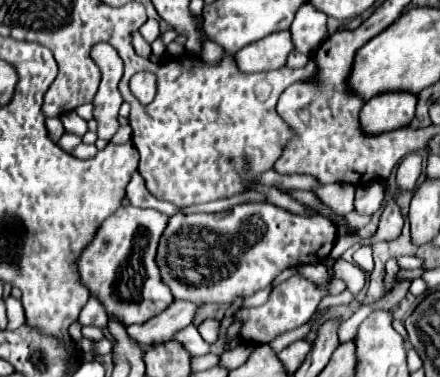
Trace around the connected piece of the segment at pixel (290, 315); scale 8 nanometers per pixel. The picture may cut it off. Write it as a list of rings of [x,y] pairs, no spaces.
[[[292,274],[288,280],[280,282],[278,286],[274,286],[270,298],[266,304],[256,306],[256,308],[240,308],[234,314],[234,322],[240,322],[240,336],[248,346],[260,346],[260,344],[268,344],[272,342],[276,336],[294,330],[302,324],[306,324],[314,312],[318,310],[320,300],[331,293],[330,286],[318,286],[314,282],[310,282],[308,278],[300,276],[300,274]]]

